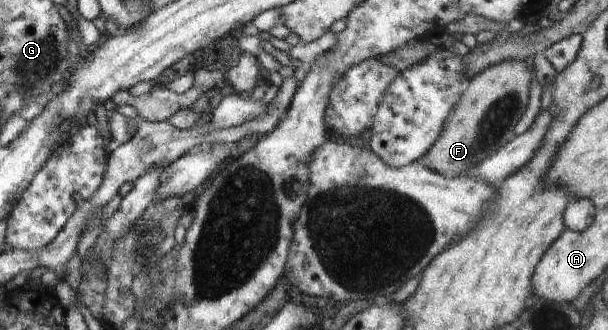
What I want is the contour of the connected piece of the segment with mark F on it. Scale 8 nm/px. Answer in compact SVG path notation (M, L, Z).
M509 60L490 65L470 77L453 107L453 113L445 119L441 135L425 153L425 167L448 178L465 177L483 159L509 143L515 136L513 131L517 121L527 109L533 72L532 66L524 60Z

